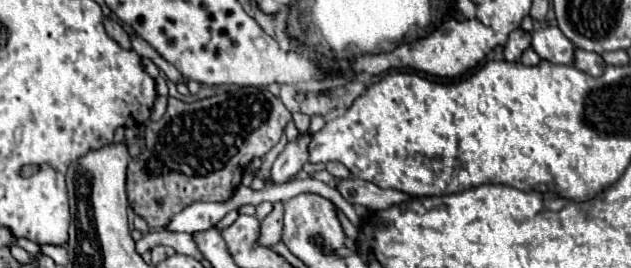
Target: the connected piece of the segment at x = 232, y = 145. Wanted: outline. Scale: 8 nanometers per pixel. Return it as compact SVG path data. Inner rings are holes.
M241 87L233 93L213 95L209 99L183 103L169 97L165 115L153 123L147 123L145 149L137 159L131 159L127 167L127 197L137 215L141 215L149 227L167 227L183 207L193 201L227 201L233 197L235 189L241 185L243 169L253 157L265 155L281 139L285 125L291 121L291 113L285 105L271 95L267 89Z

